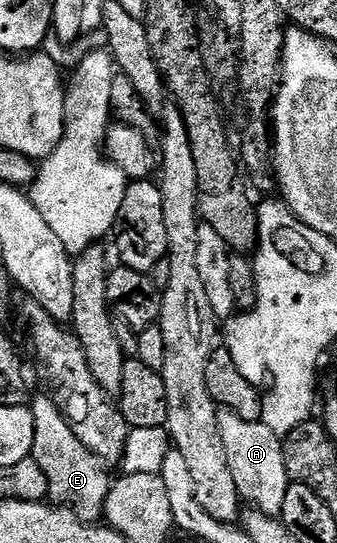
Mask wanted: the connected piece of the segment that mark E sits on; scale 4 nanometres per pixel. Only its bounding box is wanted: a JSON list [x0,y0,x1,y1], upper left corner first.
[29,397,112,523]

